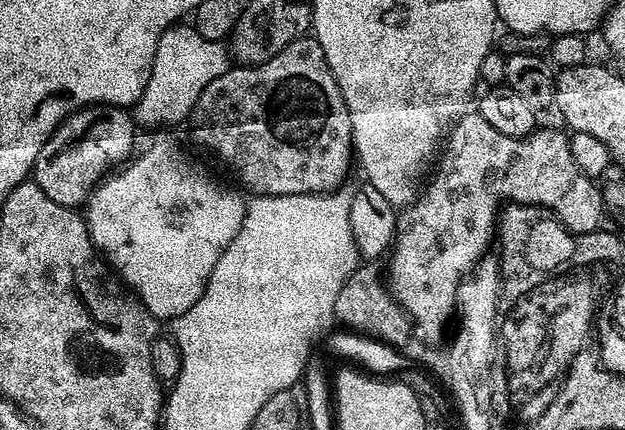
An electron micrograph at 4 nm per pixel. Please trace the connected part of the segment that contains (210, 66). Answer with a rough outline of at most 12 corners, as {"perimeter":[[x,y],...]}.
{"perimeter":[[191,24],[157,40],[136,100],[140,127],[167,128],[229,69],[223,42]]}

